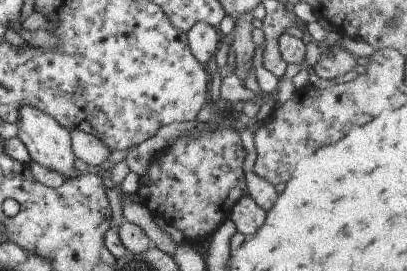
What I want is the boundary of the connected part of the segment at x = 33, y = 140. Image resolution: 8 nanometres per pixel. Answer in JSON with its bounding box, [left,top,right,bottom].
[16,106,80,179]

